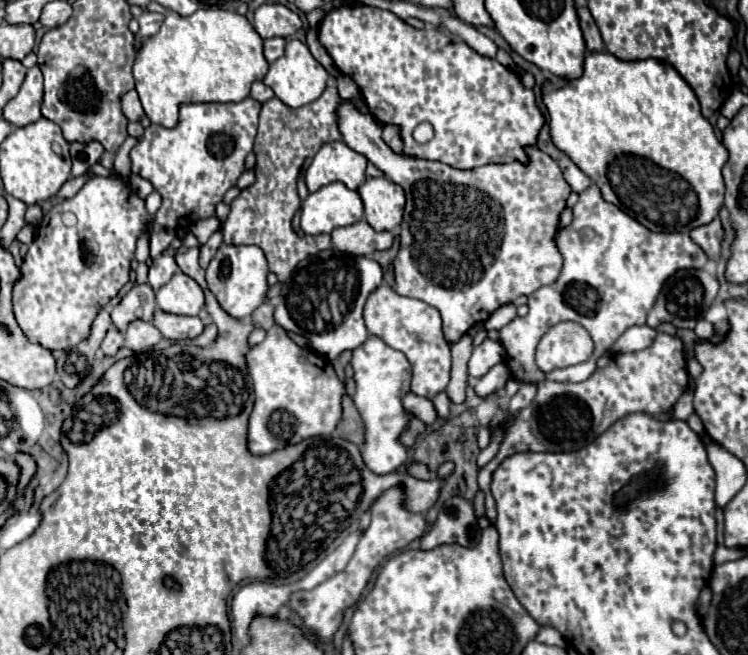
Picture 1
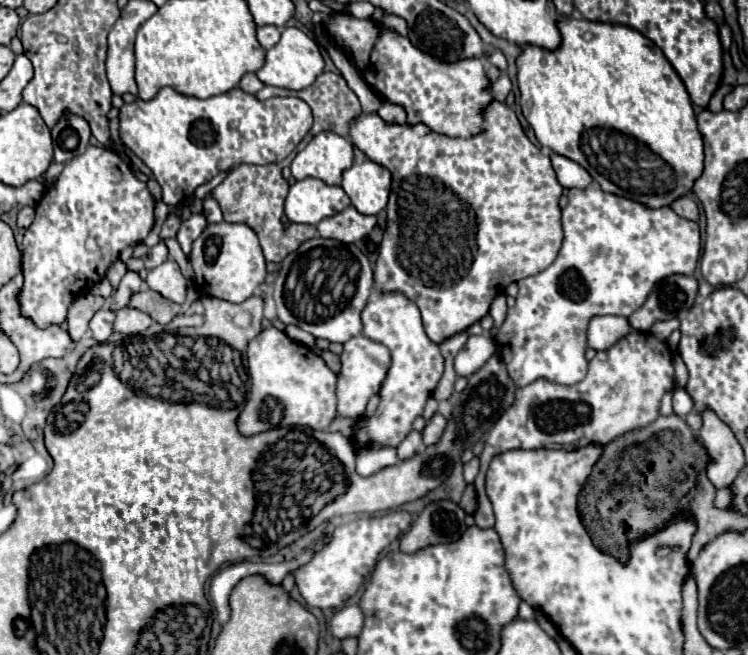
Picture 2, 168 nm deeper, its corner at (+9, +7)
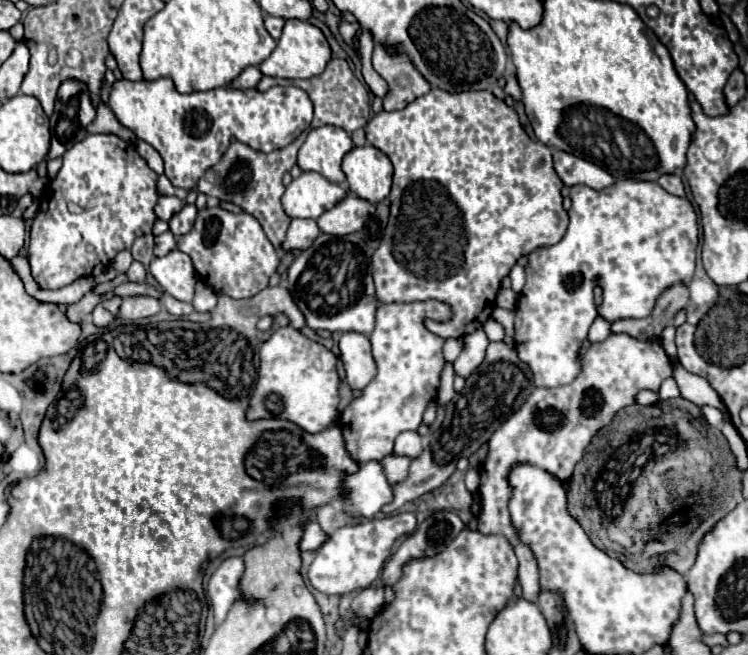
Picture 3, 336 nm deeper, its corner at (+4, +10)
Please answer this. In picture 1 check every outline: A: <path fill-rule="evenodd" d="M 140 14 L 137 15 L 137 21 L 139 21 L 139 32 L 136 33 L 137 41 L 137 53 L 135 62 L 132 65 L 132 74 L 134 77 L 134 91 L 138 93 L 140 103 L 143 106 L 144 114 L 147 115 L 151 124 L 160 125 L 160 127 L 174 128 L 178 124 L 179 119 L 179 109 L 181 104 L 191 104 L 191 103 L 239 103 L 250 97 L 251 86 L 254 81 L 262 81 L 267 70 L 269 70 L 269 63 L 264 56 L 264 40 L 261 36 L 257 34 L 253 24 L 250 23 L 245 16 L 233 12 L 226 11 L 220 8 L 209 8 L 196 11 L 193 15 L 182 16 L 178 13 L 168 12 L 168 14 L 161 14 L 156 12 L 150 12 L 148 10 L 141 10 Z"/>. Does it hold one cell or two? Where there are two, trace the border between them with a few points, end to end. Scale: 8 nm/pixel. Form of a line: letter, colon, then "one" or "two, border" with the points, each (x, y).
A: two, border (166, 14), (158, 30), (140, 42)

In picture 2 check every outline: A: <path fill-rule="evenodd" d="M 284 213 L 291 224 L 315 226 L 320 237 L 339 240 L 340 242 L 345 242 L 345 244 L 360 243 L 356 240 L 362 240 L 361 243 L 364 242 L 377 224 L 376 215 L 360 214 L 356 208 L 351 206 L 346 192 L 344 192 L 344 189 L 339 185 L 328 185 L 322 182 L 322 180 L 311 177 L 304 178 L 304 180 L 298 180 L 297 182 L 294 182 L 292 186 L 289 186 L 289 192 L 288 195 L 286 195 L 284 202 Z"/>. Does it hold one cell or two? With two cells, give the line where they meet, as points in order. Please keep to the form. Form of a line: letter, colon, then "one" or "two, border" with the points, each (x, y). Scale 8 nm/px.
A: two, border (350, 204), (348, 207), (324, 217), (315, 226)

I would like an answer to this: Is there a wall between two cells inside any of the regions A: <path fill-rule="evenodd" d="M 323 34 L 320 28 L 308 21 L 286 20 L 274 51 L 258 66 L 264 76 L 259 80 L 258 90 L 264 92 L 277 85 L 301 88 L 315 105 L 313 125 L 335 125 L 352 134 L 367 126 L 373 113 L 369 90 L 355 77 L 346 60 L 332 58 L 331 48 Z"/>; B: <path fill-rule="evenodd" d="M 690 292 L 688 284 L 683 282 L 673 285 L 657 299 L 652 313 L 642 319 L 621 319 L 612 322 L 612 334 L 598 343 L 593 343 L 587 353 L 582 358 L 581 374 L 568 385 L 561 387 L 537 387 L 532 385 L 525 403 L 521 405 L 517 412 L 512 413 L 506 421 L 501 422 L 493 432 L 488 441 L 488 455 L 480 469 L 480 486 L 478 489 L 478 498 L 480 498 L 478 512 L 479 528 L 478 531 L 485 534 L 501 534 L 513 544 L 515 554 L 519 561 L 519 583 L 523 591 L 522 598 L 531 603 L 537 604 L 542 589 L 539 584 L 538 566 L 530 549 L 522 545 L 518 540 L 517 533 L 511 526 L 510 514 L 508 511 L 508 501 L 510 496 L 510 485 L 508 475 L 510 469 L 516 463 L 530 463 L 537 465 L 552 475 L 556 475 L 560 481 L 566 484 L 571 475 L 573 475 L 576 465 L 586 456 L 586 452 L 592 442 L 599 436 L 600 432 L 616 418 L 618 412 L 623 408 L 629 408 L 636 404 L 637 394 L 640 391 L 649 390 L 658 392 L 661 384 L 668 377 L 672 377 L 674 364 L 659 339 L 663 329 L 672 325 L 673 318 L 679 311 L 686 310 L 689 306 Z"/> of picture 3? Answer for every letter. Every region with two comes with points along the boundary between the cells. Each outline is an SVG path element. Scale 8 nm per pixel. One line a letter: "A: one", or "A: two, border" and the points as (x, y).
A: two, border (332, 58), (319, 74), (309, 78), (264, 76)
B: two, border (612, 333), (625, 332), (642, 339), (658, 338)

